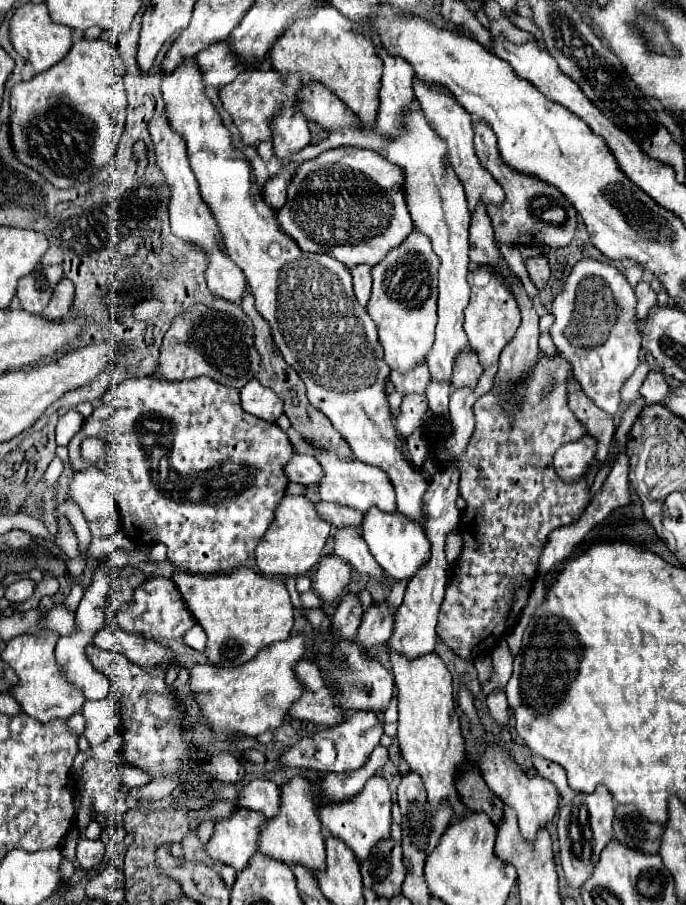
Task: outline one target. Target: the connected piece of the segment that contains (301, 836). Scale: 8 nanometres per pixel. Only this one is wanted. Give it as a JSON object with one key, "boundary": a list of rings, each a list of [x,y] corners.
{"boundary":[[[295,775],[285,785],[281,785],[281,813],[261,827],[259,851],[273,859],[285,861],[287,865],[299,863],[315,871],[325,867],[325,839],[319,817],[315,815],[313,795],[309,793],[309,785],[301,775]]]}

